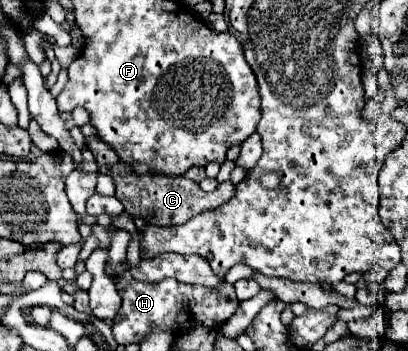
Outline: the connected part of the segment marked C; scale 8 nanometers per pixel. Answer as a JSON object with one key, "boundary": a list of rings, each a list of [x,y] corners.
{"boundary":[[[88,137],[86,145],[96,157],[98,171],[104,175],[110,175],[114,179],[116,199],[124,205],[126,213],[130,213],[132,217],[140,217],[146,223],[180,225],[180,223],[188,221],[190,217],[194,217],[196,213],[212,211],[212,209],[228,203],[234,195],[234,185],[230,181],[218,185],[216,191],[206,193],[198,187],[198,183],[194,183],[186,177],[164,177],[164,175],[152,175],[152,173],[150,175],[138,175],[130,165],[124,165],[124,161],[120,161],[116,157],[116,151],[108,143],[104,143],[98,137]]]}

